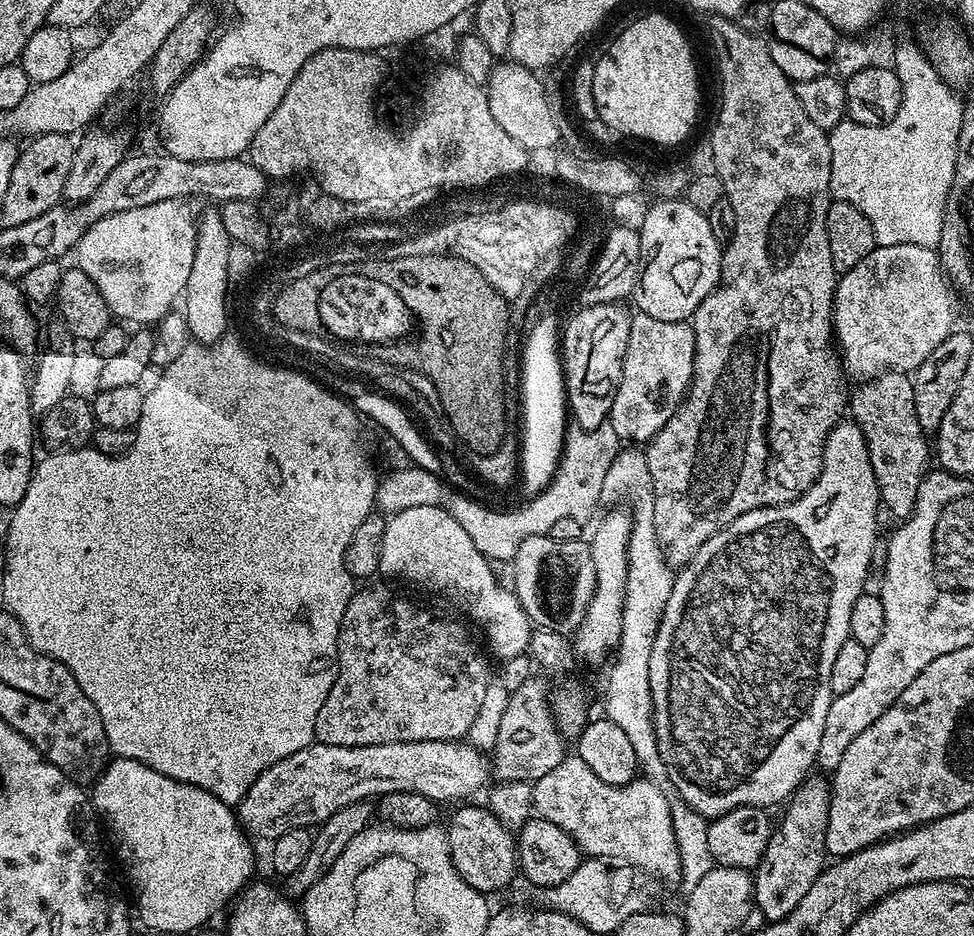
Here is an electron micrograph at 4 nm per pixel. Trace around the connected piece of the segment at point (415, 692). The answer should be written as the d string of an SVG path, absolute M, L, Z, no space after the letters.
M376 584L373 588L353 591L352 601L346 606L344 617L340 622L338 634L338 650L336 651L336 677L334 686L330 686L330 694L326 694L326 702L322 702L322 710L318 710L318 718L314 722L315 739L330 746L374 746L386 742L426 742L427 740L458 740L463 741L468 735L470 726L474 726L474 718L482 710L482 698L486 695L486 686L490 679L488 664L482 653L476 649L468 632L459 624L461 621L443 620L435 616L428 608L419 608L412 600L404 596L395 596L388 588Z

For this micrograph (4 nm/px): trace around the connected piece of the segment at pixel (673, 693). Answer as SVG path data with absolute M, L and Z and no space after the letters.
M841 422L833 428L824 444L824 464L820 476L804 494L791 504L779 504L776 508L759 508L734 518L710 542L706 542L694 554L694 558L675 573L670 598L662 614L662 622L656 631L654 646L650 650L650 694L652 728L656 732L658 754L668 771L667 783L672 784L675 795L685 800L698 815L715 818L734 810L738 806L779 805L787 801L796 787L809 776L816 764L818 742L822 742L822 726L826 726L826 710L830 710L830 669L842 642L850 637L850 610L854 602L865 591L868 571L872 568L872 555L876 552L876 515L882 512L879 487L874 470L871 469L870 454L867 453L866 438L859 426L853 422Z

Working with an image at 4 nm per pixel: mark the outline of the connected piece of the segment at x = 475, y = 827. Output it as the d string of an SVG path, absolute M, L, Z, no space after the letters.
M472 802L465 803L446 824L448 849L454 870L474 890L491 894L495 888L504 888L515 878L518 865L516 862L515 837L509 825L497 820L487 807L475 808Z

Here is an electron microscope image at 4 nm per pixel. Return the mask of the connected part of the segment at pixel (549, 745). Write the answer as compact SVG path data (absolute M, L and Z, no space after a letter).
M533 674L509 695L506 714L502 714L502 722L498 725L498 742L494 742L490 753L490 772L497 781L535 782L564 760L566 740L550 715L550 696L547 692L547 682Z

